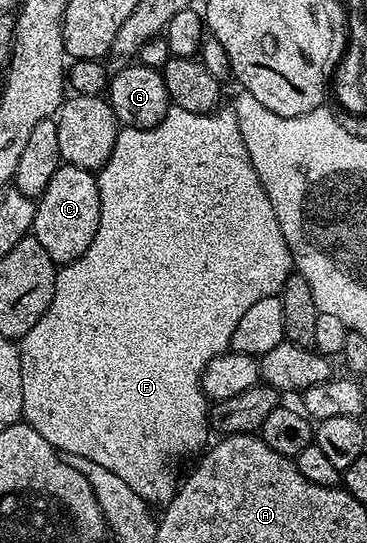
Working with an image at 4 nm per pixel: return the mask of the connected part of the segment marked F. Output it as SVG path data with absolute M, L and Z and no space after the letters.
M171 106L166 116L155 127L122 127L119 130L116 145L112 149L112 157L108 157L108 161L103 165L102 170L97 172L98 188L100 189L100 229L96 229L96 237L92 237L92 245L88 245L88 249L80 258L58 267L56 293L52 293L52 305L48 305L44 317L40 317L40 321L36 321L36 325L32 325L32 329L28 329L28 333L20 341L18 356L20 357L20 369L22 370L22 419L25 423L32 429L36 429L36 433L40 433L40 437L44 437L44 441L48 441L48 445L55 447L62 455L76 454L77 456L88 457L89 460L96 461L96 464L108 469L109 472L116 473L133 492L138 493L150 505L156 505L156 503L165 505L172 501L176 490L174 459L180 458L181 455L192 454L206 439L206 431L208 432L208 400L206 394L202 391L202 374L208 365L208 361L212 361L212 357L222 355L225 351L230 350L232 333L236 330L236 324L240 321L240 317L244 317L244 312L252 305L256 305L256 301L260 301L260 297L278 295L292 274L290 250L284 241L284 233L280 233L280 221L276 221L272 201L268 201L268 193L264 189L260 177L256 177L256 169L252 165L250 154L244 145L244 137L240 133L238 118L235 117L233 110L222 110L218 109L211 114L201 115L200 113L188 113L188 109Z

